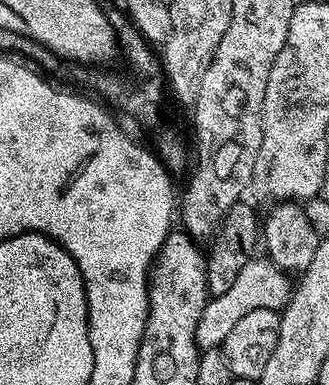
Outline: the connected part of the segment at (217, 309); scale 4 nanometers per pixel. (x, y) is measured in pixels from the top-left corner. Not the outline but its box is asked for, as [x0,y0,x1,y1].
[196,259,294,351]

